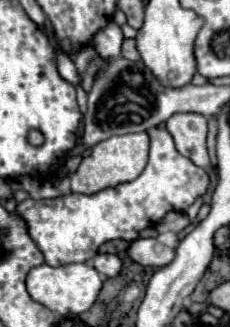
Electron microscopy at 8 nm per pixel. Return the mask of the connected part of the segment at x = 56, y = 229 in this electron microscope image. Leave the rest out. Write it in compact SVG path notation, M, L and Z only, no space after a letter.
M152 127L146 133L150 137L150 159L146 169L134 181L102 189L94 195L68 193L48 201L34 203L34 199L26 199L18 203L16 211L24 215L28 231L44 253L48 265L58 267L90 261L98 253L98 247L112 239L134 241L142 229L158 225L170 211L186 211L206 193L210 185L208 173L178 153L172 135L160 127Z

